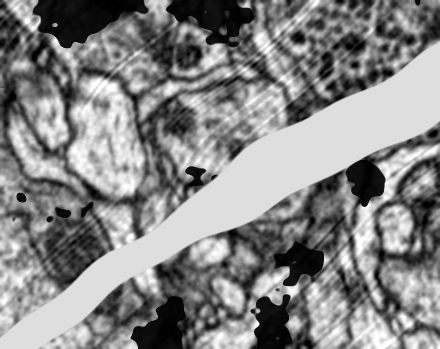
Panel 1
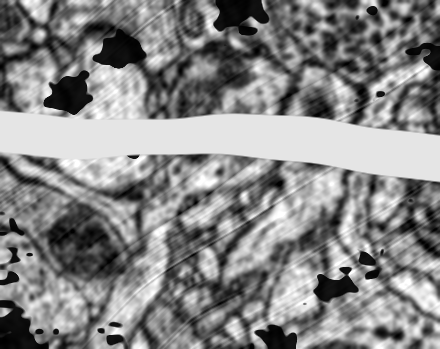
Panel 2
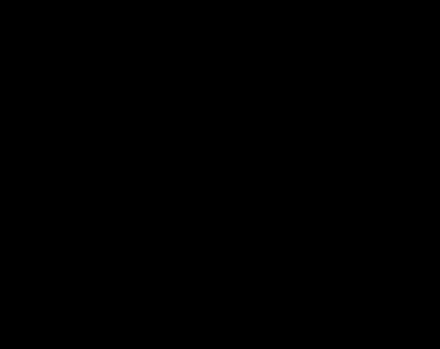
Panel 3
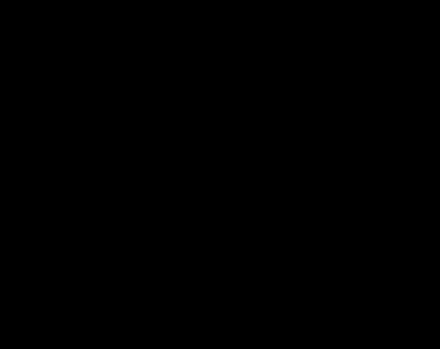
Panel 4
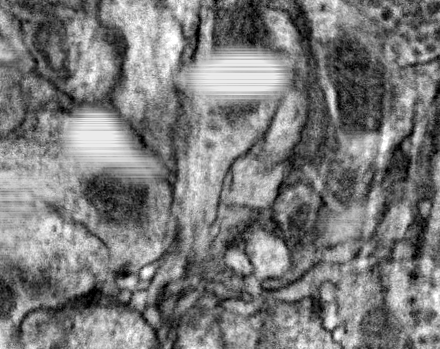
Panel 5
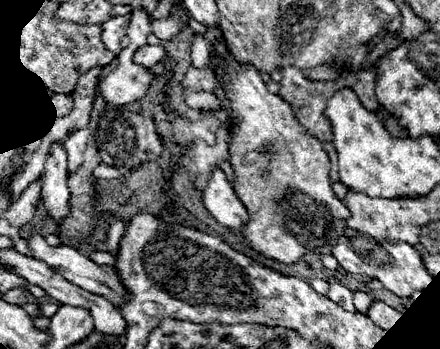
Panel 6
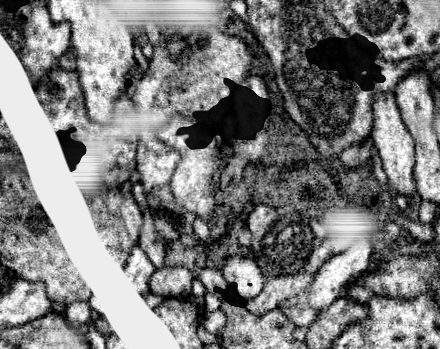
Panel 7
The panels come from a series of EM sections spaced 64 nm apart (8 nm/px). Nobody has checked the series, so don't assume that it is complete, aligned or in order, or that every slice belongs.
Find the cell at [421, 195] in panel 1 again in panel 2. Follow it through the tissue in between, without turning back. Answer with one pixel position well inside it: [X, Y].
[416, 109]

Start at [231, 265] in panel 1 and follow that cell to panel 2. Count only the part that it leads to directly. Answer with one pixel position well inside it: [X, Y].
[230, 225]

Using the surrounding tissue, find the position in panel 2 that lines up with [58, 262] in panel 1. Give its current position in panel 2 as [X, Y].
[71, 266]

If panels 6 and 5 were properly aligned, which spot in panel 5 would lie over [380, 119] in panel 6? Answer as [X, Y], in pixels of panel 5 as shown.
[125, 58]

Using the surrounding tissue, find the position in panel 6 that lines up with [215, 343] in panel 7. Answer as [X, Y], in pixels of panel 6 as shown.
[94, 22]

